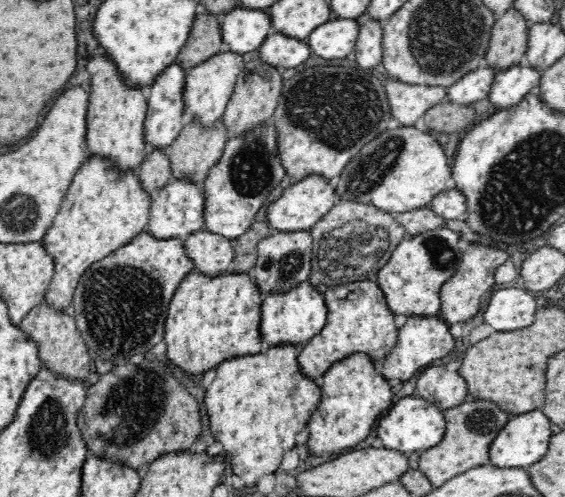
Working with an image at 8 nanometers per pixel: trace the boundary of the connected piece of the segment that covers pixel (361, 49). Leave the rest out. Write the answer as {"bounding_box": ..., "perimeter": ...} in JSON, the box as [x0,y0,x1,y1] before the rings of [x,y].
{"bounding_box":[354,18,383,70],"perimeter":[[[374,18],[360,26],[354,48],[356,64],[365,70],[375,70],[377,66],[380,66],[382,62],[382,38],[383,25]]]}

